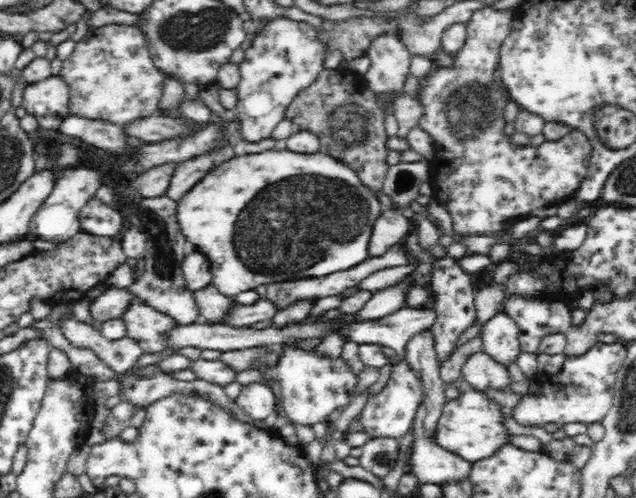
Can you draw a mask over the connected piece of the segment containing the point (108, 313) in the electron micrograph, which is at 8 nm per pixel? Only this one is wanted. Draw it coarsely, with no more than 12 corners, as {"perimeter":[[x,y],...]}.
{"perimeter":[[106,287],[90,299],[88,319],[120,319],[130,296]]}

